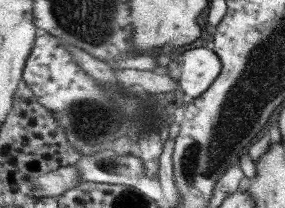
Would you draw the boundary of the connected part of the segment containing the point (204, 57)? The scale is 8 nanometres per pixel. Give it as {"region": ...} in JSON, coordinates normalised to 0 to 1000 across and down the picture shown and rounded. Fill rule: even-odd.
{"region":[[[688,226],[635,255],[614,317],[632,428],[695,471],[737,423],[779,332],[775,284],[723,226]]]}

